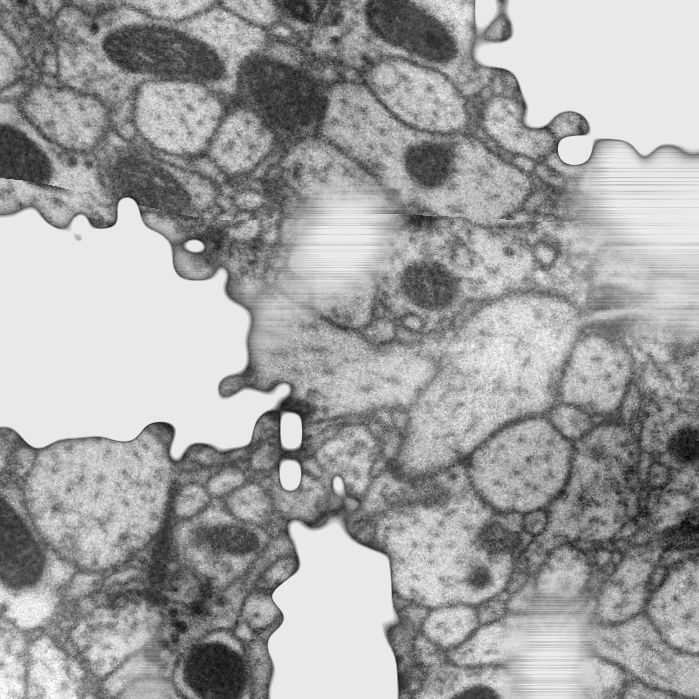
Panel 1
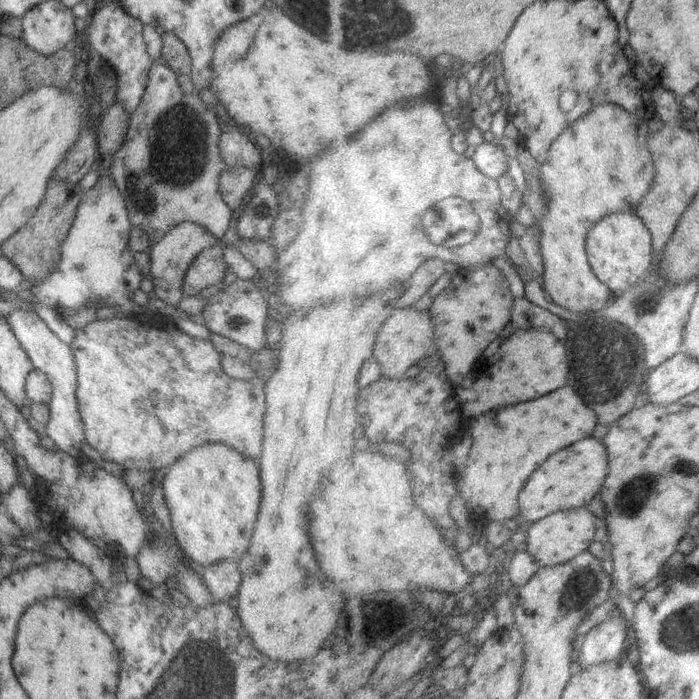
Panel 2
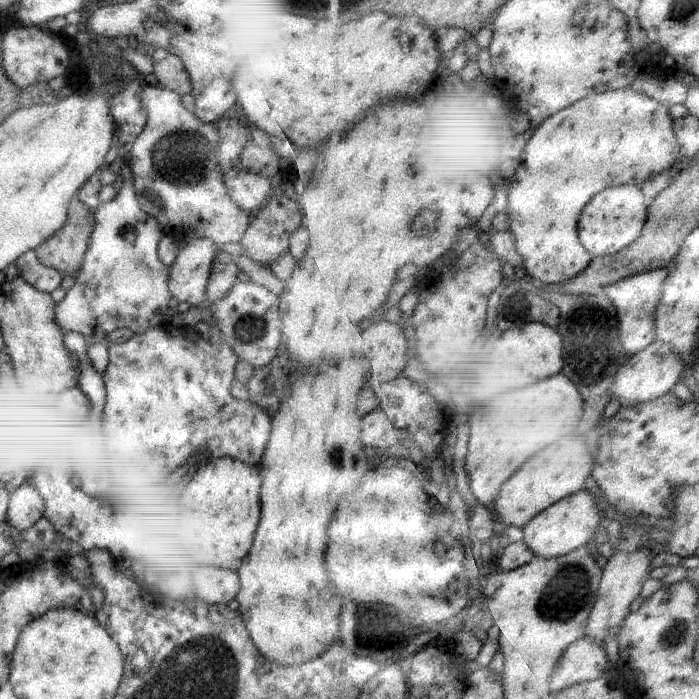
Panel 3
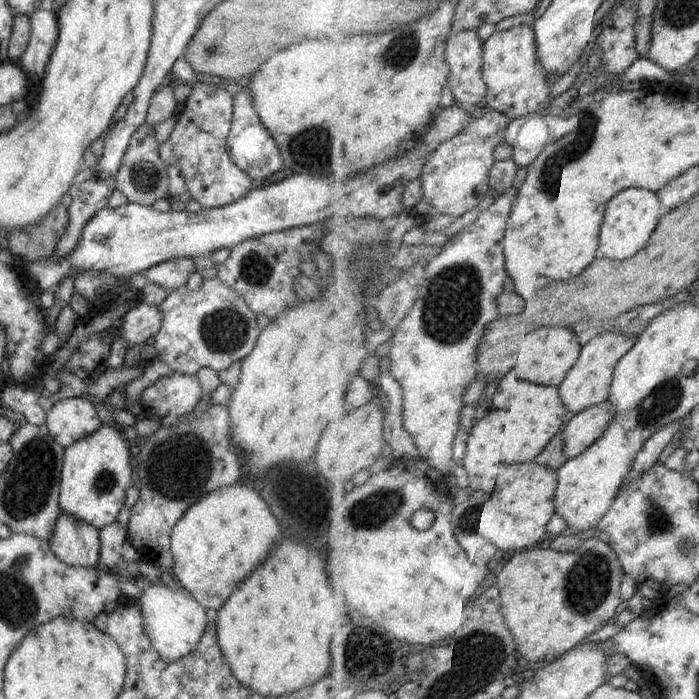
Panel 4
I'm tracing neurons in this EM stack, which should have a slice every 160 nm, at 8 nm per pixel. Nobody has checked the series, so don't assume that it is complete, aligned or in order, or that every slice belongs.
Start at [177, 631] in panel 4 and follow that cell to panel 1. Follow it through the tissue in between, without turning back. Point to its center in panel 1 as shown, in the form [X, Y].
[571, 422]

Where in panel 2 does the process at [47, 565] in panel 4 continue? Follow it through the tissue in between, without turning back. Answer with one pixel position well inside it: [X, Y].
[0, 609]

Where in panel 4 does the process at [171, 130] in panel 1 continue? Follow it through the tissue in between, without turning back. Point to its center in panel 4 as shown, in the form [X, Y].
[633, 216]

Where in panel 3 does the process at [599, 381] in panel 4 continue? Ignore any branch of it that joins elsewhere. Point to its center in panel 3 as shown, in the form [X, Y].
[637, 298]

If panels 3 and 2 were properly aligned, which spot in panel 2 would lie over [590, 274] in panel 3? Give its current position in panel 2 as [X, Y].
[604, 305]

